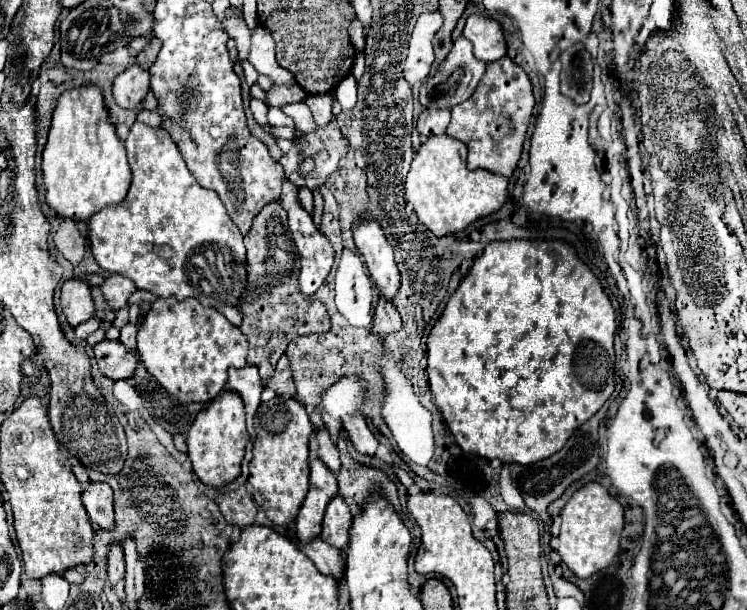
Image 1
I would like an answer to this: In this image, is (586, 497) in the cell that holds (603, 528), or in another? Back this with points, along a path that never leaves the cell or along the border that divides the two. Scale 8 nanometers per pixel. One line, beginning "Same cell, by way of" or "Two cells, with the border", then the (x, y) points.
Same cell, by way of (600, 511)

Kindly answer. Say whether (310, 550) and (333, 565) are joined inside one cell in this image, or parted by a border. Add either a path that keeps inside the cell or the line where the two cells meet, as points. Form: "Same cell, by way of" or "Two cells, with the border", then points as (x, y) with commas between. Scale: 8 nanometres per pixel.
Same cell, by way of (318, 554), (327, 556)

